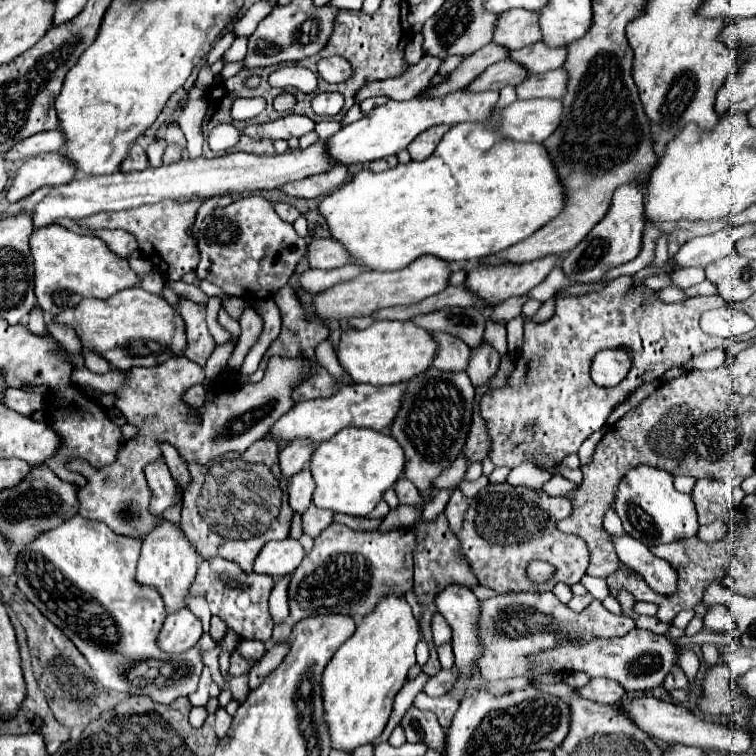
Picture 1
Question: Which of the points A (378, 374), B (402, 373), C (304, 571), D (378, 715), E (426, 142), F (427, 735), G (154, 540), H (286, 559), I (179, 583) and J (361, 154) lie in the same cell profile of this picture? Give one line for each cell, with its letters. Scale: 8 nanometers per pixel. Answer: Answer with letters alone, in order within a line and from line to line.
A B
C
D
E
F
G I
H
J

